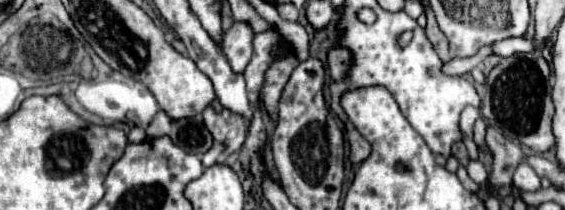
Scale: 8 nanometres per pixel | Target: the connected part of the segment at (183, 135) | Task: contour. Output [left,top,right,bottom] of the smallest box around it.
[145,110,213,156]

